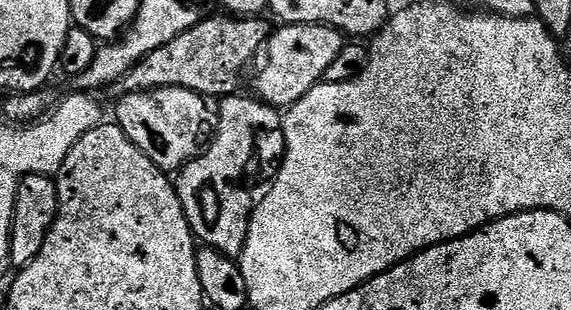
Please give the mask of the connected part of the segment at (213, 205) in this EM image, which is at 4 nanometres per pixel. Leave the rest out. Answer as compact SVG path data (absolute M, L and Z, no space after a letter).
M233 93L219 100L214 138L203 154L180 168L174 179L193 236L204 247L213 247L215 251L233 257L238 257L244 251L248 222L252 219L254 206L254 199L236 182L252 163L252 154L256 151L256 134L259 131L279 132L282 127L282 115L277 108L264 103L259 97L251 98L243 99L240 93Z

